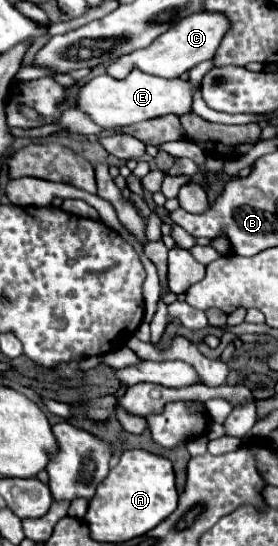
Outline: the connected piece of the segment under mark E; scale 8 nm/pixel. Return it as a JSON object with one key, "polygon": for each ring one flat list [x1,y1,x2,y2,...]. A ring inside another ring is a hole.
{"polygon":[[203,61,201,65,191,69,189,81,183,79,163,79,155,75,147,75,139,69,133,69,123,81,117,81,109,75,99,75,81,87,81,95,77,101,77,109,85,111,97,125,105,129,115,129,123,125,133,125,139,121,163,117,163,115,185,115,191,111,193,93,201,89,203,75,213,67,213,61]]}

